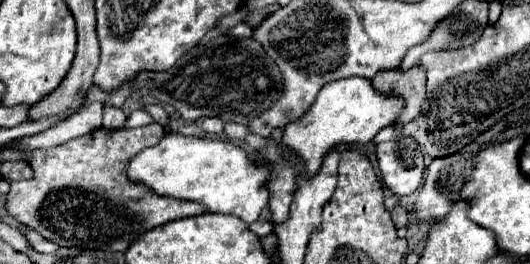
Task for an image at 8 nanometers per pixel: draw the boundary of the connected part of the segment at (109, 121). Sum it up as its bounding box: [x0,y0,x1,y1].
[102,105,126,129]

